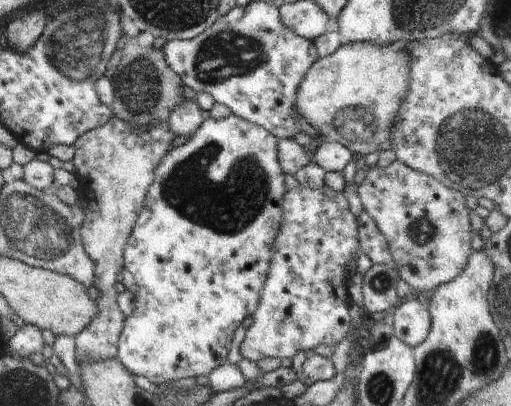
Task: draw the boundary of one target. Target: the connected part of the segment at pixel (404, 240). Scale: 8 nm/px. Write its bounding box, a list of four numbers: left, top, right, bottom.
[357,160,473,294]

